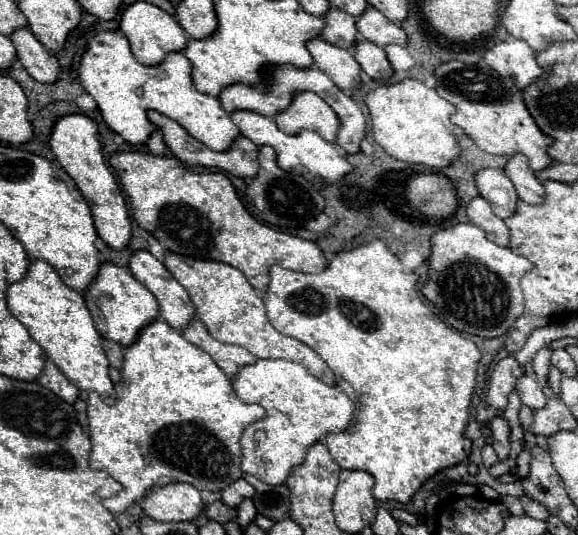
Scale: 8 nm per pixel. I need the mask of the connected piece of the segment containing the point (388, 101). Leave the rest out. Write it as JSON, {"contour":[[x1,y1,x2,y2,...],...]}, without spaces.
{"contour":[[406,78,392,86,378,86,376,90,368,92,364,102,370,112,374,140,392,158,440,170,448,166,454,156,458,156,458,144,454,140,456,126,450,122,456,108,420,80]]}

